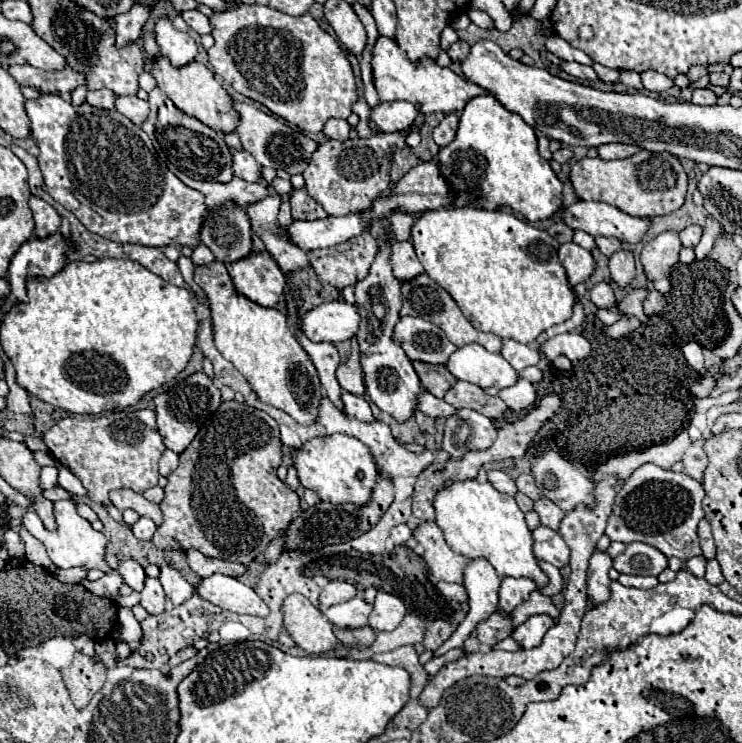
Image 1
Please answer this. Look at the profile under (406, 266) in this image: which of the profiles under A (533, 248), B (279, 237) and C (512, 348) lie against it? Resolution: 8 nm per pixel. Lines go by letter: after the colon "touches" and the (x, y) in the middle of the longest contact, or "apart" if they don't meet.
A: touches (417, 256)
B: apart
C: apart

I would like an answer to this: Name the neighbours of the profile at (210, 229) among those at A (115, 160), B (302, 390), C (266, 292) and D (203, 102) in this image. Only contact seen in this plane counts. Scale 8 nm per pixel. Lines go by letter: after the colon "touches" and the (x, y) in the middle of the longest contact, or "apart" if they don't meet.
A: touches (201, 225)
B: touches (222, 262)
C: touches (241, 257)
D: apart

